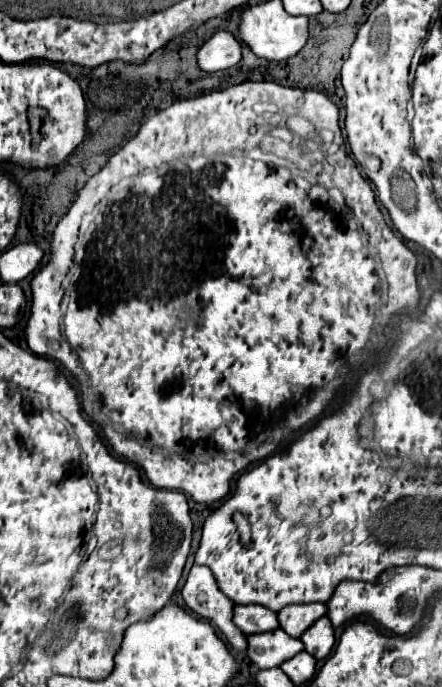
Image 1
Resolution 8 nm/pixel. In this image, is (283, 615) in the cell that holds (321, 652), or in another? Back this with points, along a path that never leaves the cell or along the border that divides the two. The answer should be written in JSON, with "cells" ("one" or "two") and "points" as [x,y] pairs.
{"cells":"two","points":[[299,638],[312,624],[314,624],[316,620],[318,620],[318,618],[321,618],[322,616],[326,615]]}

